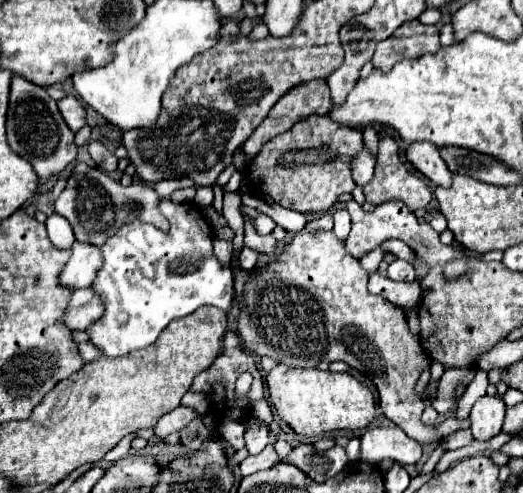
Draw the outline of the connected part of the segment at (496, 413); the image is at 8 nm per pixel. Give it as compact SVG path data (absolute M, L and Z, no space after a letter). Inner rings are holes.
M482 396L470 412L470 430L476 440L488 440L502 430L506 404L500 396Z

